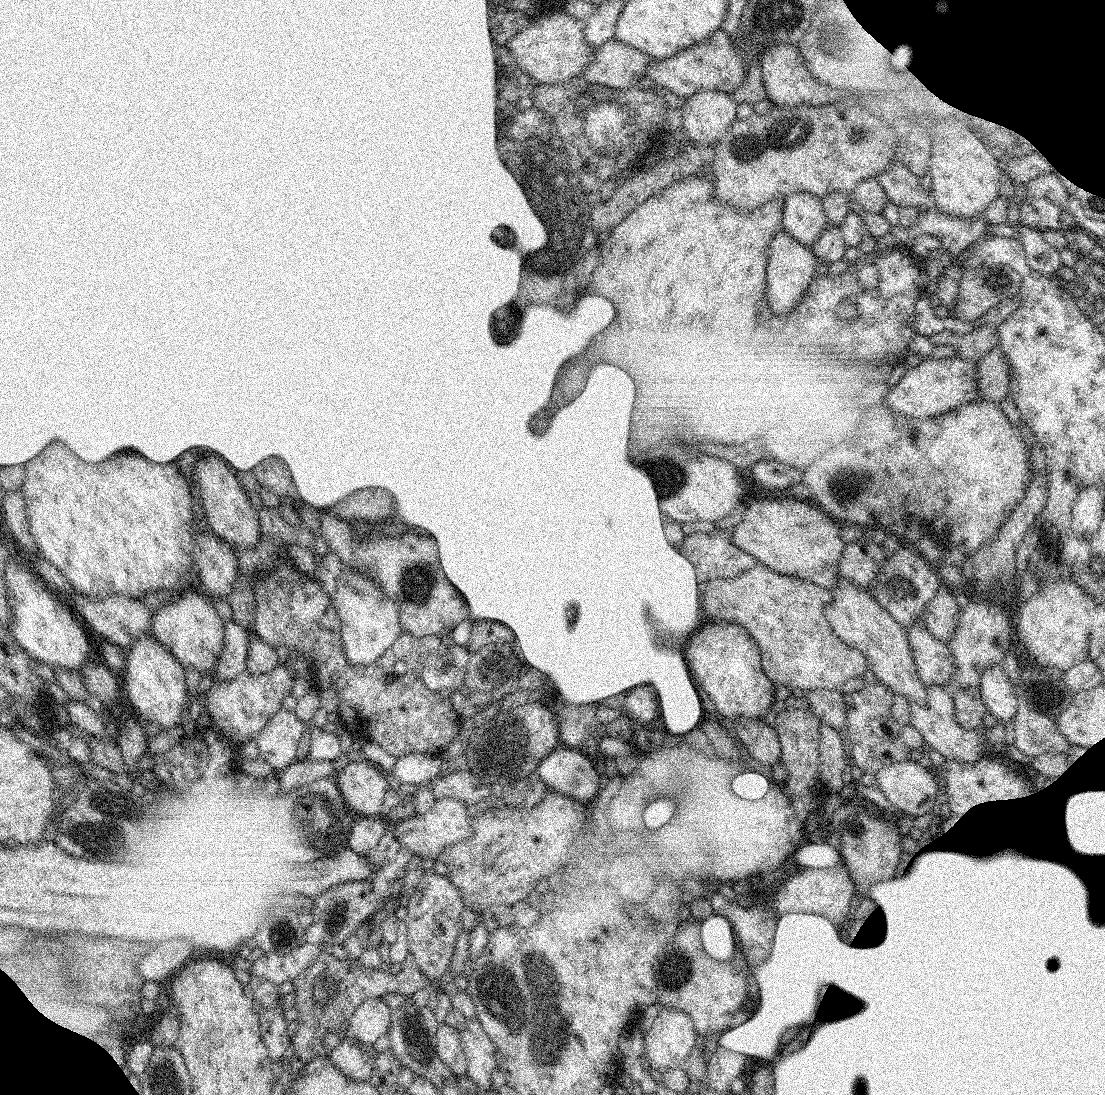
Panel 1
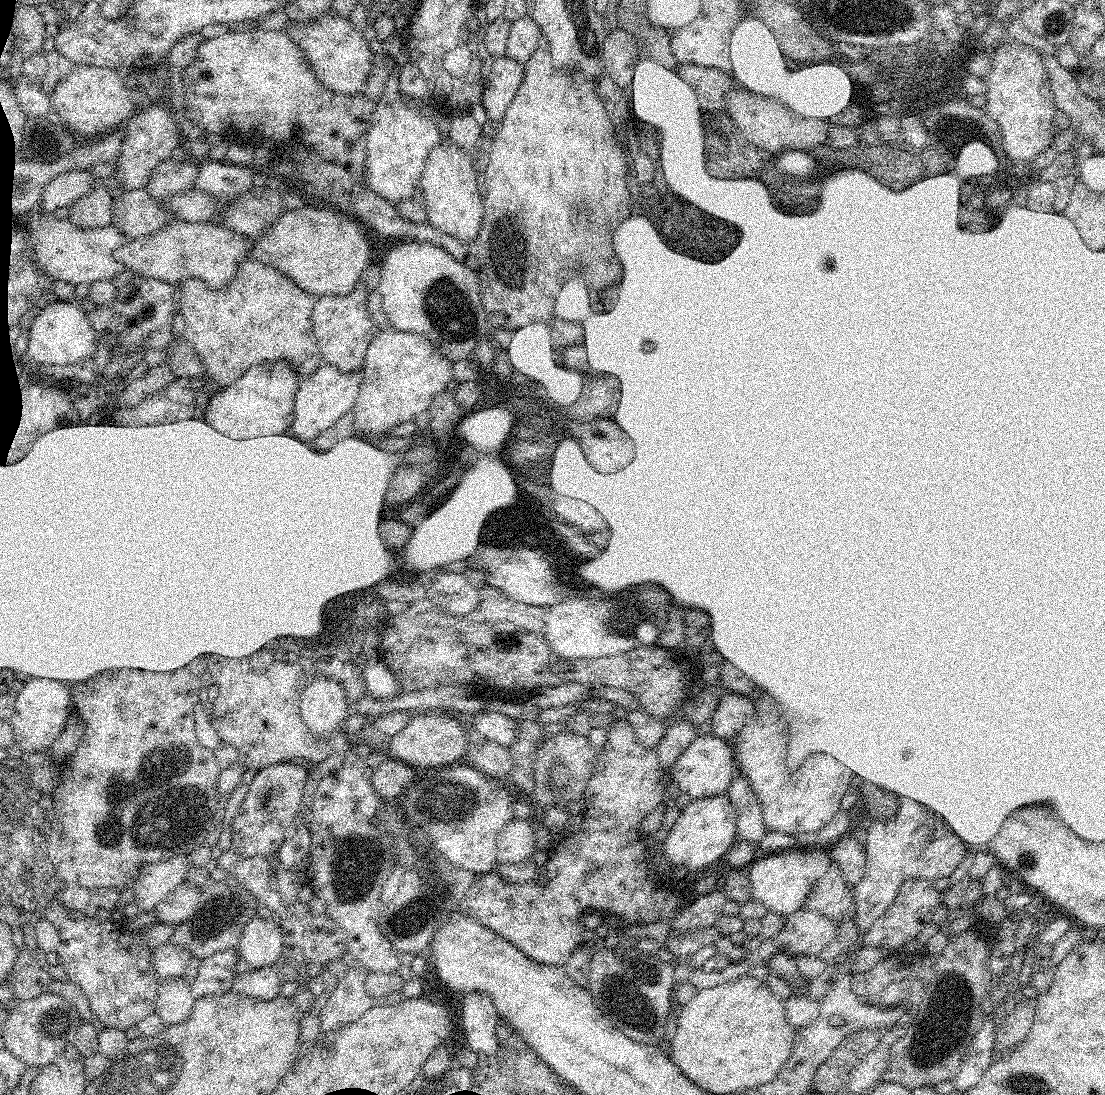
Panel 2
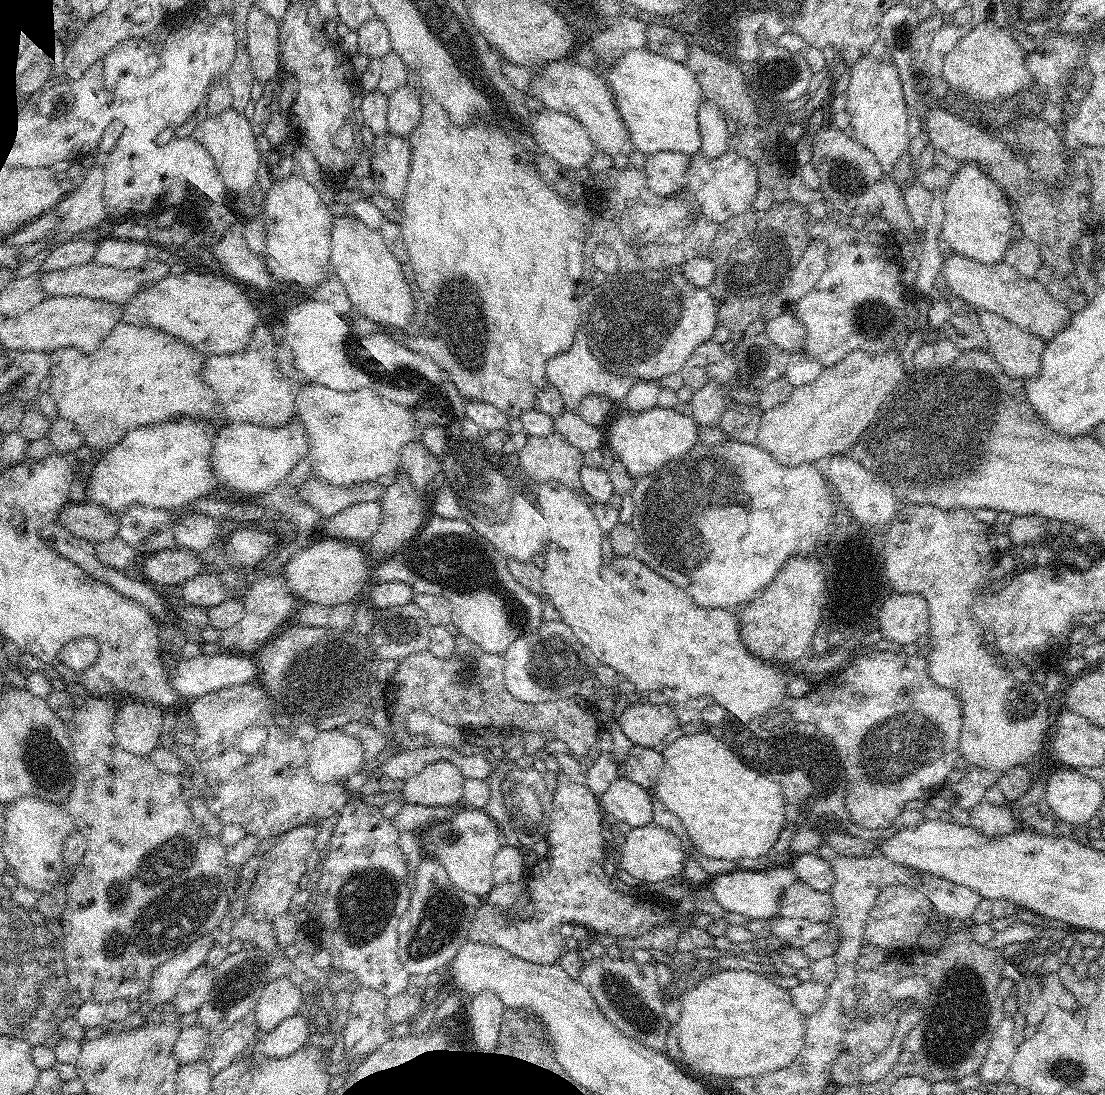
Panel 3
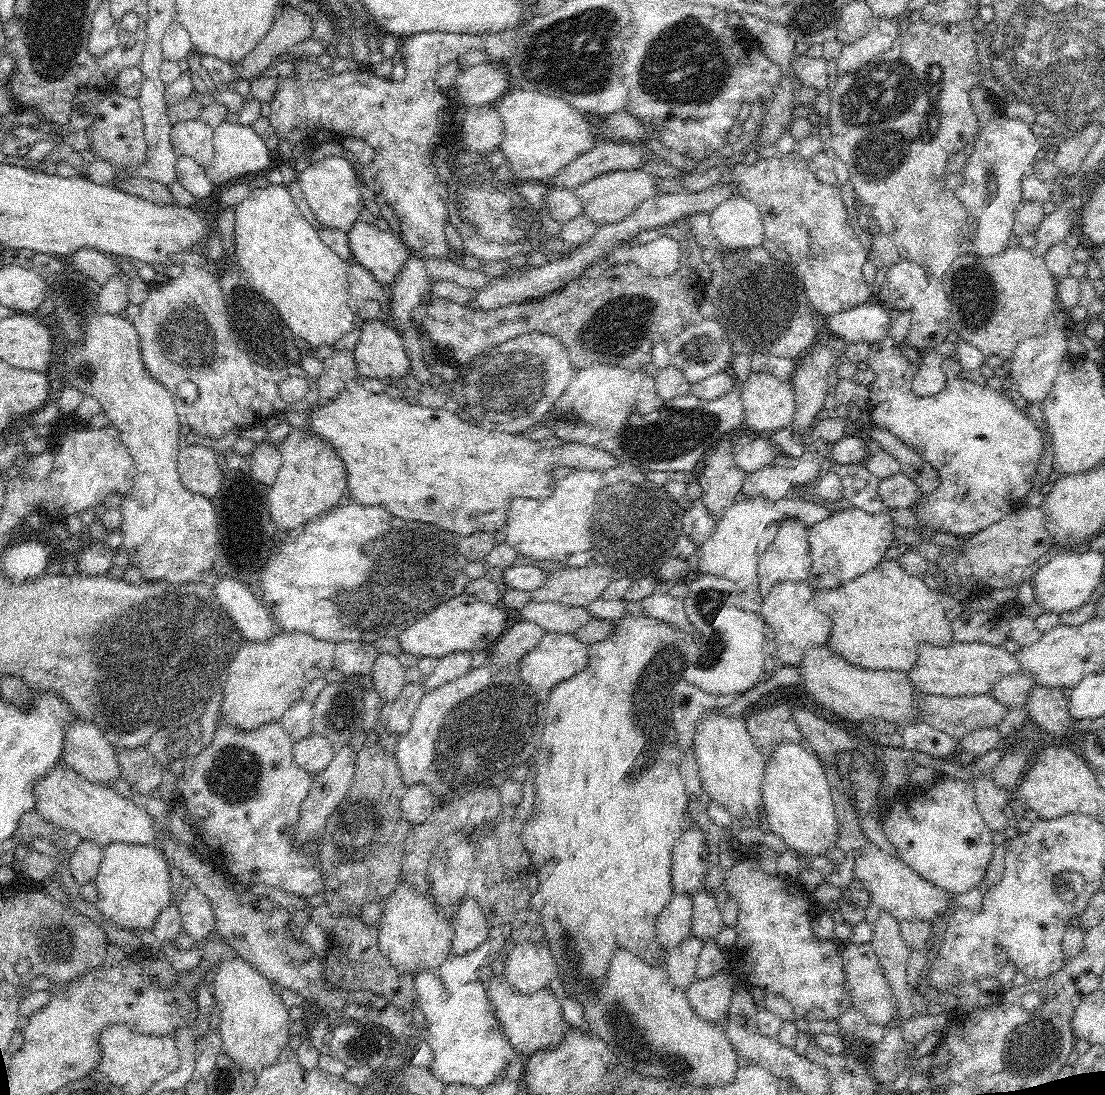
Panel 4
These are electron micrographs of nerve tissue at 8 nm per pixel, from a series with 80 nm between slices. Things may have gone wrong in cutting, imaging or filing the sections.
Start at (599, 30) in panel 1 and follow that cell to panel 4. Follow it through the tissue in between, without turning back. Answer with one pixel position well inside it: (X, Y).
(432, 995)

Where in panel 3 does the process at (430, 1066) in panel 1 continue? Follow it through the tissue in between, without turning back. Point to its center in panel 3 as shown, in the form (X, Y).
(239, 981)

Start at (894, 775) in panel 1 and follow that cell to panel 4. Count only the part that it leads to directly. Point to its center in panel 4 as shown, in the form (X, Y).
(1065, 582)

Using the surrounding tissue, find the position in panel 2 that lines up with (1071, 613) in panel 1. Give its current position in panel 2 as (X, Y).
(91, 80)

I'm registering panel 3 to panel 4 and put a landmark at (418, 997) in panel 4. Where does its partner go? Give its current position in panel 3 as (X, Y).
(720, 118)

